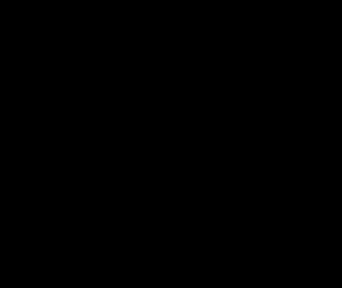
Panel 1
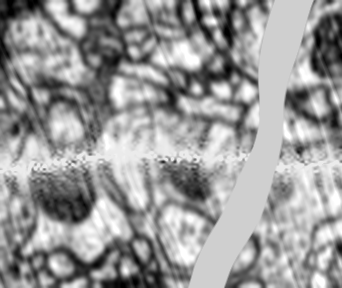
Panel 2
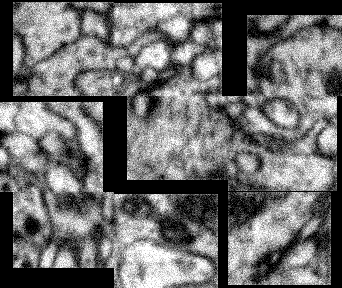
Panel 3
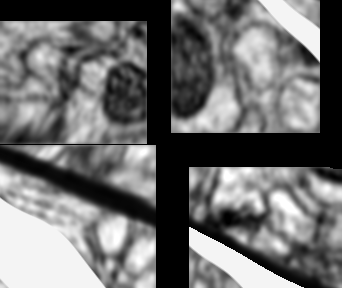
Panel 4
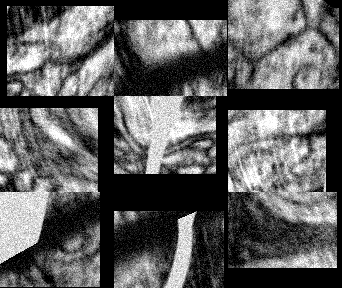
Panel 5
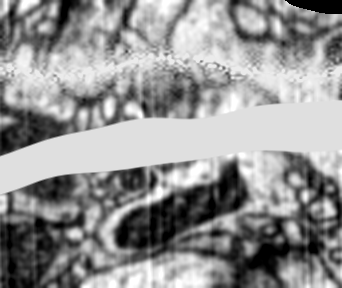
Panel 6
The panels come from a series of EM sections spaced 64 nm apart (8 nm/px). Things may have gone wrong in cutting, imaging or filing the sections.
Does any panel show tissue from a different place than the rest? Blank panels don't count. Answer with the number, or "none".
6

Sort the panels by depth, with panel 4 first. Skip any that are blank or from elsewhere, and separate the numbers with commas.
4, 2, 3, 5

